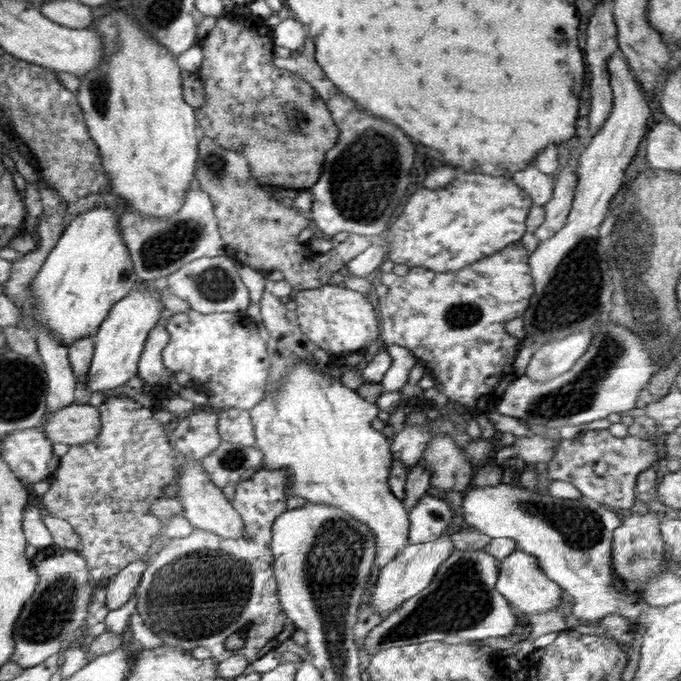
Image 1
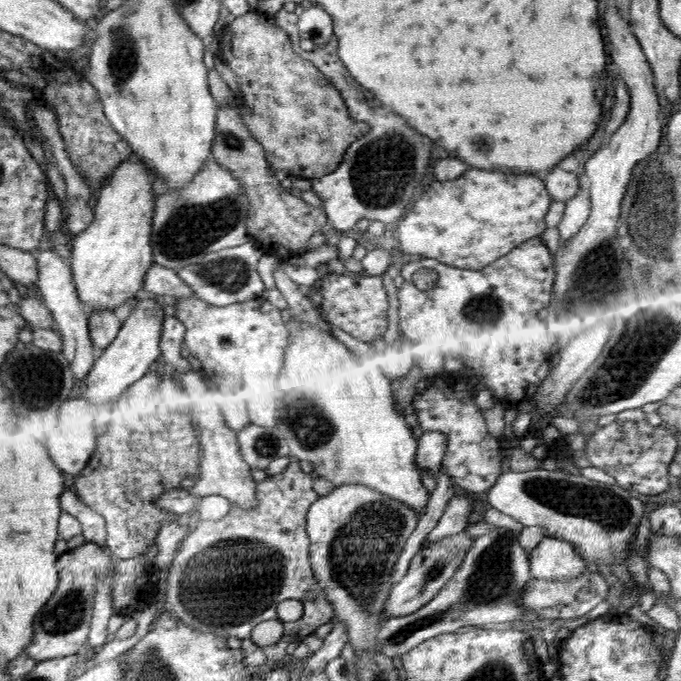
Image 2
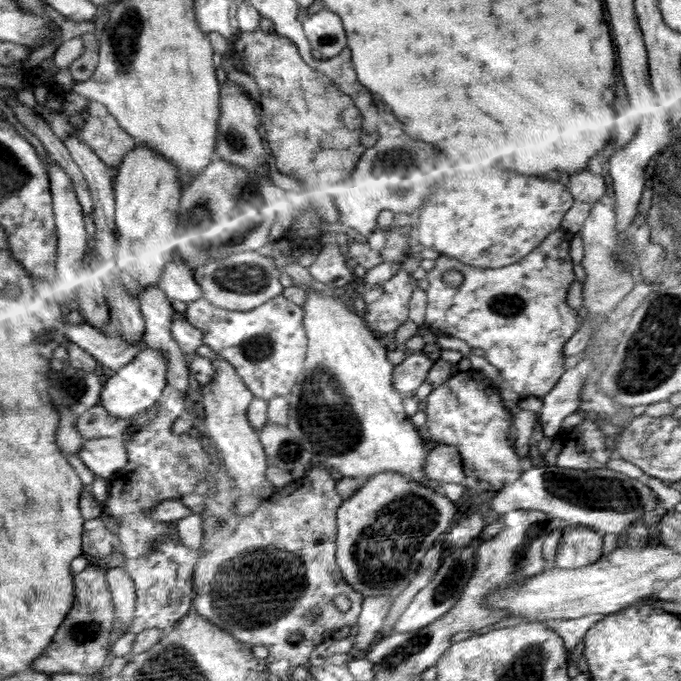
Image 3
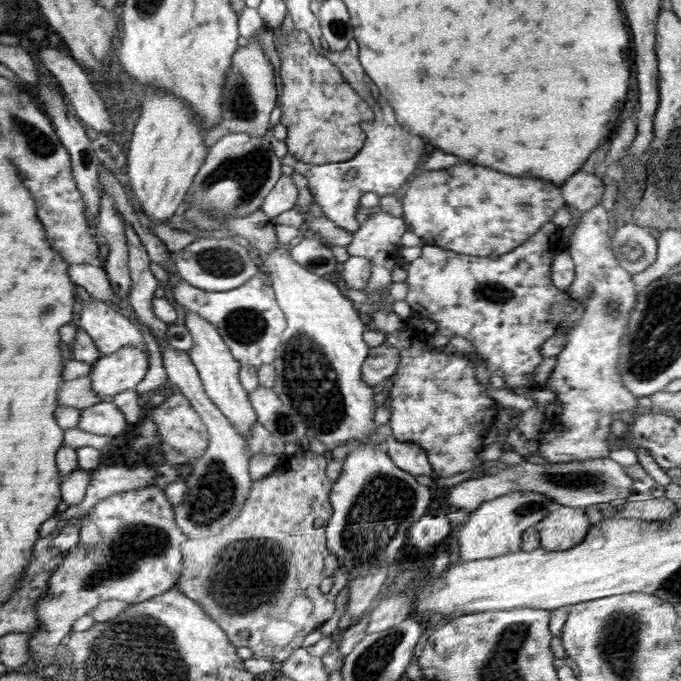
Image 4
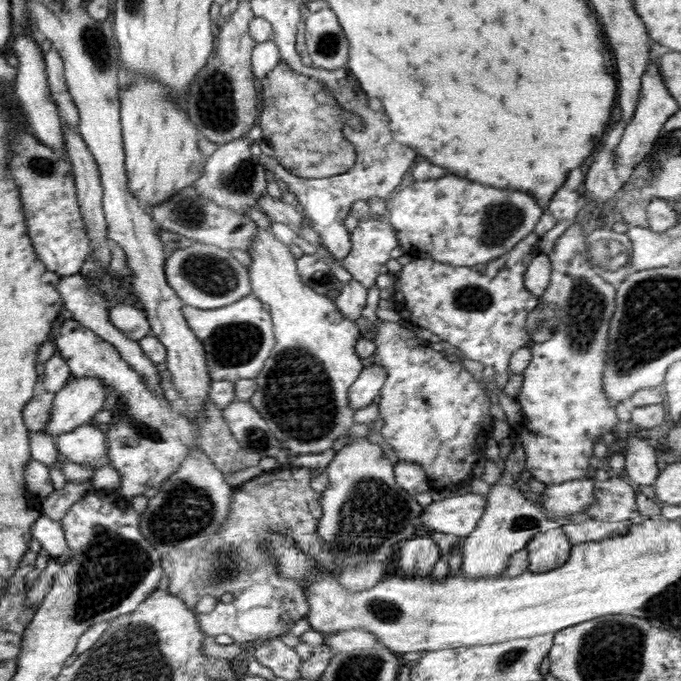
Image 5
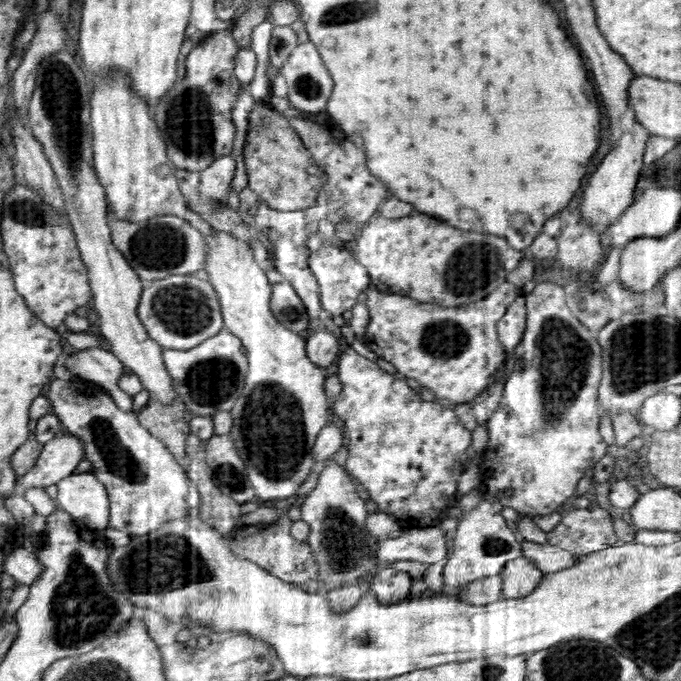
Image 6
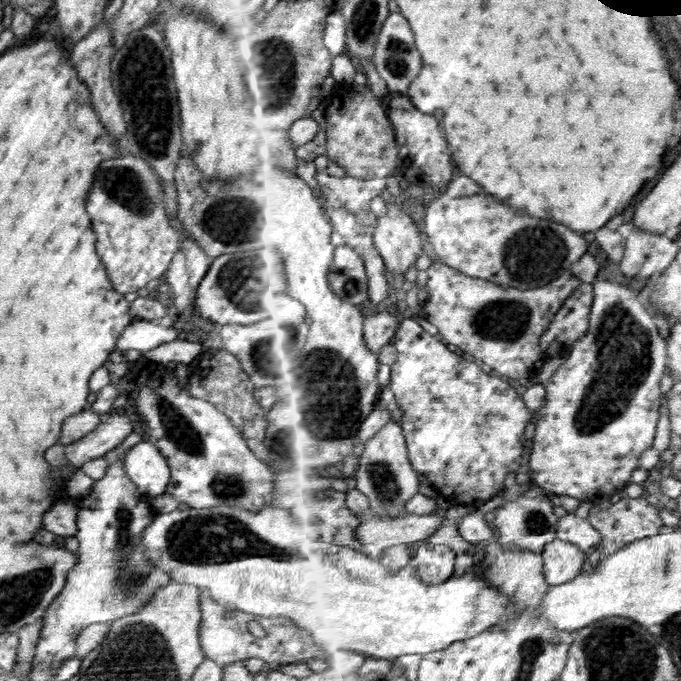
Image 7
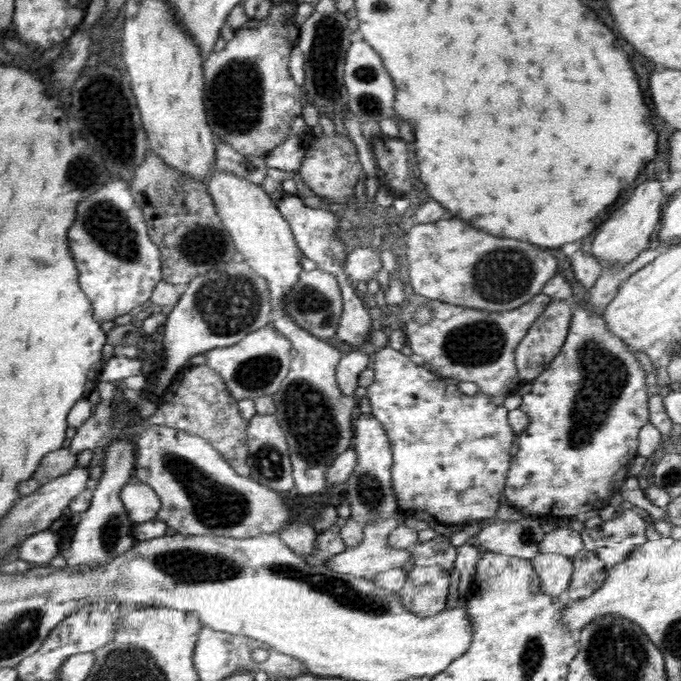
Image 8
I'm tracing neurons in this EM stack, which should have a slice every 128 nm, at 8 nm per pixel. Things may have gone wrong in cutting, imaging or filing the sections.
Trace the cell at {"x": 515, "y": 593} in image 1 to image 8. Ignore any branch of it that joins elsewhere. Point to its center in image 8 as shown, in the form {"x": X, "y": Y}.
{"x": 554, "y": 572}

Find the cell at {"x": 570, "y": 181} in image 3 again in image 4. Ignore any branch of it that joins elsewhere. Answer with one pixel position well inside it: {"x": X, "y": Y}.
{"x": 583, "y": 191}

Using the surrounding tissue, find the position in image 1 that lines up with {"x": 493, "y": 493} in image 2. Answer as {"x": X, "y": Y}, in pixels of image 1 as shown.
{"x": 462, "y": 504}

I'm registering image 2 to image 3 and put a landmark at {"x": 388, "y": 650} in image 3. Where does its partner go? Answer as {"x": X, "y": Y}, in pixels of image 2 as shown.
{"x": 360, "y": 648}

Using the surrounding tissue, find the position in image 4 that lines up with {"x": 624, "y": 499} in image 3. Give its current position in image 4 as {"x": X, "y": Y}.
{"x": 616, "y": 489}

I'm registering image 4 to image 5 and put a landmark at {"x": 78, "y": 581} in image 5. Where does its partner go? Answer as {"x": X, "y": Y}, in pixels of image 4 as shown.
{"x": 85, "y": 553}

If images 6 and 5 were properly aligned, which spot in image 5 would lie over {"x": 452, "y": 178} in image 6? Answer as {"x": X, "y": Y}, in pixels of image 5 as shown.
{"x": 475, "y": 143}

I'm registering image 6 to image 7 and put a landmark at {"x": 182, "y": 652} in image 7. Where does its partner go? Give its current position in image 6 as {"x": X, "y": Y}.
{"x": 139, "y": 680}

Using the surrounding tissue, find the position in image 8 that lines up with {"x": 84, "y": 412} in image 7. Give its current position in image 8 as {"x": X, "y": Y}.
{"x": 67, "y": 445}

